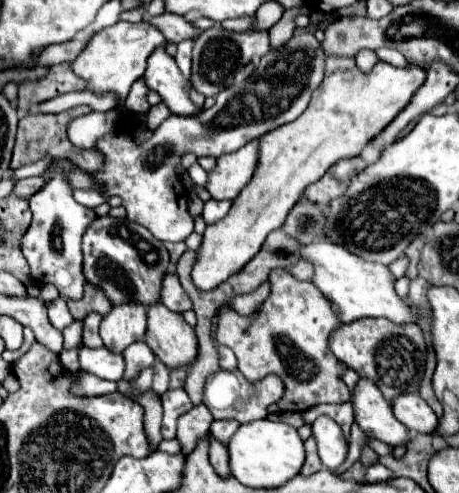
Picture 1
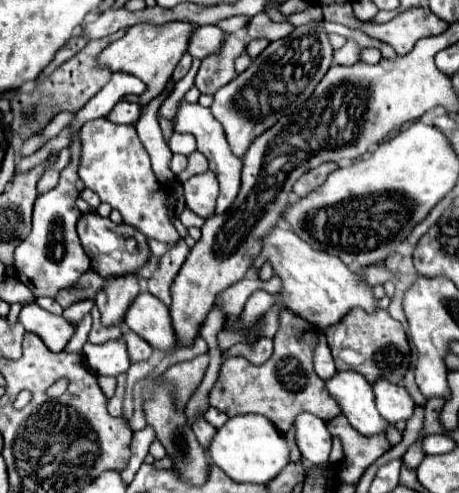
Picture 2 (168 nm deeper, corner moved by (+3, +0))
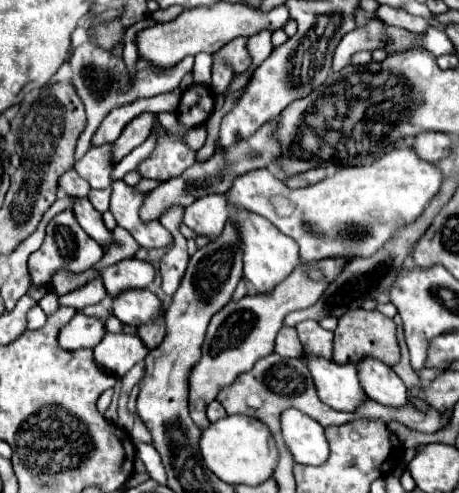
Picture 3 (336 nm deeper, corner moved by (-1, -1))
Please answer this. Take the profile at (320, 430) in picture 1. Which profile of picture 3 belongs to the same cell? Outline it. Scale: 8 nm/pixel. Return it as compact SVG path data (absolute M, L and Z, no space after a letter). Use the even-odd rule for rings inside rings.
M295 408L281 412L281 434L297 464L321 466L327 460L329 444L323 426L303 412L297 412Z

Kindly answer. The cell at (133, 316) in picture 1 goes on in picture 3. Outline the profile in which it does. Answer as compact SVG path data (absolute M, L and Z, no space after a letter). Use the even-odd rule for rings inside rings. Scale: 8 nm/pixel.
M129 258L121 260L101 272L103 284L109 296L115 296L127 288L145 288L155 278L155 270L149 262Z

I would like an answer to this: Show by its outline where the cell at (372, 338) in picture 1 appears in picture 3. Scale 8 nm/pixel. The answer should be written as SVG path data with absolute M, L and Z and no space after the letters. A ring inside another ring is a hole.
M349 310L339 318L335 338L333 338L333 360L337 364L347 364L347 362L359 362L365 356L373 356L387 366L393 366L399 362L399 346L395 340L395 322L387 316L383 316L379 310Z

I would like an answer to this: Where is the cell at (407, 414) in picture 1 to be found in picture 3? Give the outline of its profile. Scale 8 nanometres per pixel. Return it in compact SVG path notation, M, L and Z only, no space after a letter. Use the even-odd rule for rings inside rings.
M369 356L359 360L355 368L361 378L361 388L371 400L385 406L403 406L407 402L407 388L391 366Z

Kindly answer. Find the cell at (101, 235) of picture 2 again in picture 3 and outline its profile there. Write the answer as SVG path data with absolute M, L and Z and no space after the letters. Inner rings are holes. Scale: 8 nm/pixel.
M73 198L73 214L79 222L79 226L93 238L97 240L103 248L111 244L111 232L105 228L101 214L89 204L89 198Z

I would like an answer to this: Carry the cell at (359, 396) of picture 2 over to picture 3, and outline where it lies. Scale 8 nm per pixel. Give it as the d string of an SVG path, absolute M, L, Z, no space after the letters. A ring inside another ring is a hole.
M305 356L305 364L317 388L317 396L339 412L355 412L367 398L353 364L337 364L319 356Z

